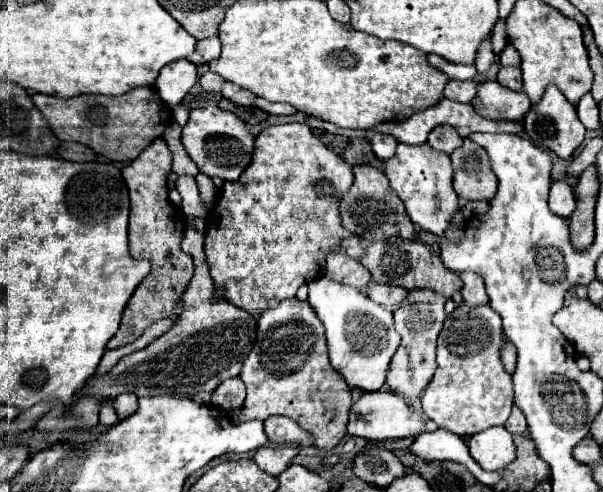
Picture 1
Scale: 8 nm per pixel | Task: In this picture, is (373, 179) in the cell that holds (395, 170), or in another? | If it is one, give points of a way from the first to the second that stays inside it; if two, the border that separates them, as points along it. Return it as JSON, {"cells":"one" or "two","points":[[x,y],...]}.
{"cells":"two","points":[[384,170],[391,189],[395,190],[401,201],[403,201],[407,215],[416,225],[417,230]]}

